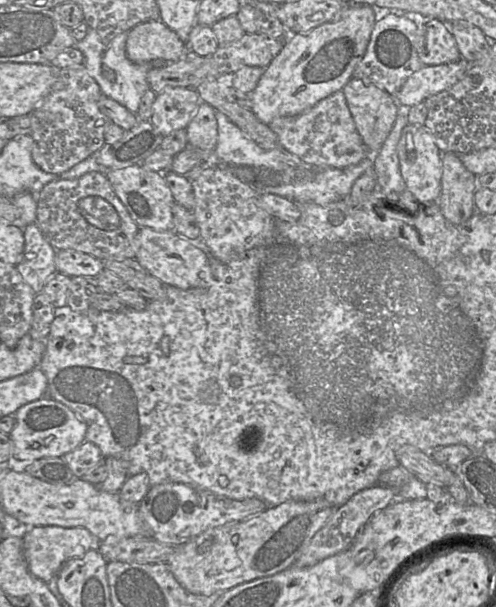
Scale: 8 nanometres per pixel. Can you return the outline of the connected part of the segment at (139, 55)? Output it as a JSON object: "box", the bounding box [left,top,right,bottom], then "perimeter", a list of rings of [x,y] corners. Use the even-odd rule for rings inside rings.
{"box":[126,19,187,63],"perimeter":[[[159,19],[140,23],[128,31],[126,55],[135,63],[173,62],[187,50],[186,43]]]}

